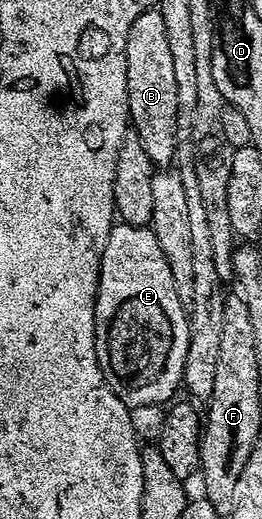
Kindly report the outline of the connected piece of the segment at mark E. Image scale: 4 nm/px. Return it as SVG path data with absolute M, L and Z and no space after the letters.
M112 225L99 264L95 350L113 395L128 407L170 402L183 383L190 326L188 310L173 283L173 271L169 271L157 235L146 225Z

